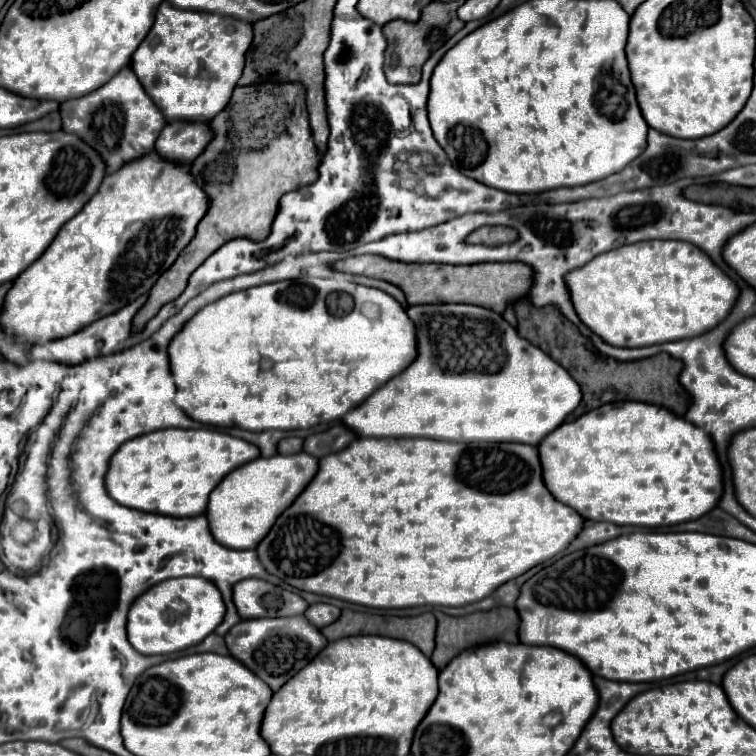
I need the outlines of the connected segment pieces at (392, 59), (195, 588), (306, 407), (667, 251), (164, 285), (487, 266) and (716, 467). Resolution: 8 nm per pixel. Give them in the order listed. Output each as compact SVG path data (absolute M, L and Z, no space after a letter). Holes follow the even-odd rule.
M432 1L424 11L420 21L410 23L410 21L390 21L384 25L384 33L388 39L388 49L386 49L386 63L384 63L384 73L390 83L418 83L420 81L420 71L426 59L436 51L446 39L452 37L452 33L458 31L458 27L464 27L464 23L456 15L458 3L456 1Z
M202 577L166 579L142 593L128 611L128 641L144 655L170 655L204 641L224 619L226 607L216 585Z
M298 277L292 281L276 281L276 283L266 283L258 287L250 287L244 291L230 293L226 297L220 297L218 301L206 305L202 311L198 311L186 325L172 337L168 345L168 359L170 359L170 373L176 385L176 405L186 411L194 421L204 423L204 425L216 425L216 427L240 427L248 431L268 431L268 429L278 429L278 431L294 431L294 429L310 429L318 423L330 423L330 421L340 421L348 411L358 407L364 399L368 399L378 387L382 387L390 377L402 373L410 361L414 361L414 323L406 317L406 311L400 307L400 303L390 297L388 293L348 281L336 281L336 279L318 279L318 277ZM332 291L346 291L354 297L356 307L350 315L336 319L328 313L326 309L326 295Z
M682 241L622 245L566 273L566 287L580 321L612 347L648 347L702 335L734 307L736 283L698 247Z
M298 81L236 87L230 103L210 121L210 127L214 129L214 139L192 163L192 175L196 175L198 185L208 193L210 209L200 221L194 241L152 287L146 305L134 317L134 331L140 331L162 305L176 299L186 289L188 277L220 245L234 237L264 239L272 229L280 197L318 179L322 155L310 133L306 89Z
M378 255L346 257L334 263L340 273L354 273L384 279L404 291L410 301L462 301L482 305L504 313L510 301L528 293L532 285L532 269L524 263L478 263L478 265L436 265L436 263L400 263Z
M638 401L608 403L584 413L576 421L562 423L538 443L538 455L546 489L554 499L582 515L582 519L638 527L676 525L698 519L714 509L722 493L722 469L706 431L668 409Z

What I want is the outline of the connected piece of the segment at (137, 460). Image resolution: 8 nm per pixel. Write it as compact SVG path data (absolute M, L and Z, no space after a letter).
M160 429L118 447L106 471L106 491L124 507L172 517L194 517L206 511L212 489L238 465L260 457L256 445L210 429Z

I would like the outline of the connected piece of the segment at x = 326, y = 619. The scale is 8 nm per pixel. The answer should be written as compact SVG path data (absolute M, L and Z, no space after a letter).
M316 603L316 605L310 605L306 609L306 619L312 621L318 629L334 623L338 617L340 617L340 609L334 607L334 605L326 605L326 603Z

